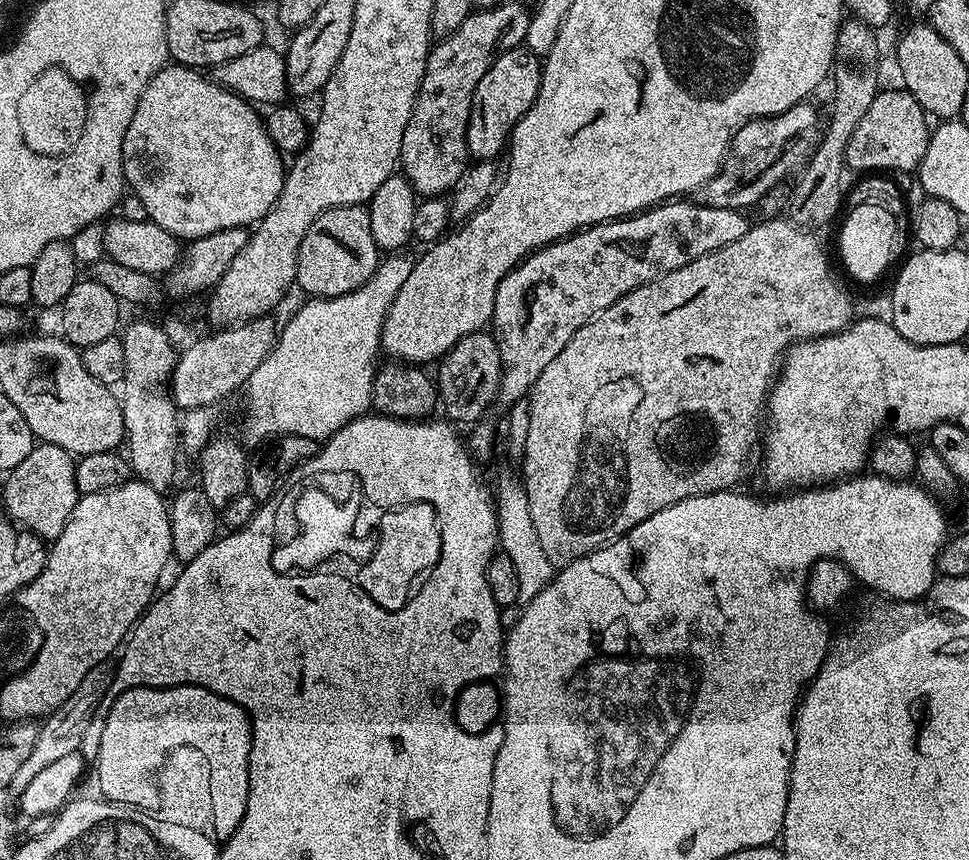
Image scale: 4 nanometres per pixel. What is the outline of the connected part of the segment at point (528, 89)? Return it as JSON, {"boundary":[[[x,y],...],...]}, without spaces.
{"boundary":[[[521,46],[512,48],[509,52],[503,52],[501,56],[497,56],[496,61],[490,66],[490,70],[486,70],[486,74],[482,74],[482,82],[478,82],[478,86],[474,90],[472,109],[470,110],[470,122],[466,130],[468,155],[473,161],[492,162],[497,159],[495,156],[500,151],[502,151],[501,153],[505,151],[512,134],[512,128],[527,114],[530,106],[536,100],[536,95],[540,89],[541,71],[541,57],[534,55],[533,52],[529,52],[527,48]]]}

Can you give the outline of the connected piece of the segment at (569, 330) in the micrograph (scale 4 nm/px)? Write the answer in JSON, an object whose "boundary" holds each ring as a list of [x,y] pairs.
{"boundary":[[[676,198],[637,212],[635,216],[593,224],[590,228],[557,240],[555,244],[536,249],[531,256],[510,269],[506,278],[498,282],[490,325],[500,355],[499,403],[511,406],[517,400],[525,399],[546,366],[550,366],[550,361],[562,351],[562,346],[566,346],[566,342],[570,342],[570,338],[574,338],[574,334],[582,330],[586,322],[590,322],[602,310],[614,306],[618,298],[722,246],[730,246],[730,242],[738,242],[738,238],[748,232],[750,220],[744,217],[747,215],[741,209],[715,208],[699,202],[687,204],[686,201]]]}

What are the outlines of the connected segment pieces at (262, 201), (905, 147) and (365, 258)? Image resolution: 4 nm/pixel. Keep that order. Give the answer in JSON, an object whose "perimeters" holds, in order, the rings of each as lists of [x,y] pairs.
{"perimeters":[[[[169,63],[158,74],[150,78],[146,90],[142,90],[142,98],[138,102],[138,110],[134,110],[134,118],[130,118],[130,126],[124,135],[122,142],[122,158],[124,159],[124,179],[131,195],[137,196],[146,206],[148,219],[154,221],[162,230],[174,234],[181,241],[191,242],[202,238],[206,234],[214,234],[218,230],[230,230],[231,228],[248,228],[259,224],[261,218],[267,214],[278,202],[278,194],[282,194],[284,174],[286,171],[282,153],[276,149],[270,134],[266,130],[261,113],[249,101],[243,100],[238,94],[234,94],[229,88],[223,88],[215,80],[201,74],[197,69],[187,68],[185,64]]],[[[887,88],[877,92],[874,102],[870,102],[870,110],[862,114],[862,122],[854,126],[854,134],[850,134],[850,142],[846,146],[844,164],[849,169],[857,168],[860,174],[868,174],[873,170],[880,174],[908,172],[911,168],[913,171],[919,169],[926,154],[930,135],[928,113],[908,93],[907,88]]],[[[347,204],[337,208],[328,208],[318,218],[314,226],[306,230],[302,246],[298,246],[296,259],[297,289],[308,292],[312,298],[341,296],[363,288],[382,259],[382,253],[376,247],[374,234],[370,234],[370,214],[363,204]]]]}

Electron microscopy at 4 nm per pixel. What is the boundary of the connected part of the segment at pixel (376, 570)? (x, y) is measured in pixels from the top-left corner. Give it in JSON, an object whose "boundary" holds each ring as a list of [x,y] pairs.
{"boundary":[[[412,501],[409,505],[385,511],[378,520],[379,531],[371,558],[359,573],[364,593],[383,609],[396,612],[411,599],[415,582],[421,574],[431,571],[441,554],[440,524],[432,504]]]}

